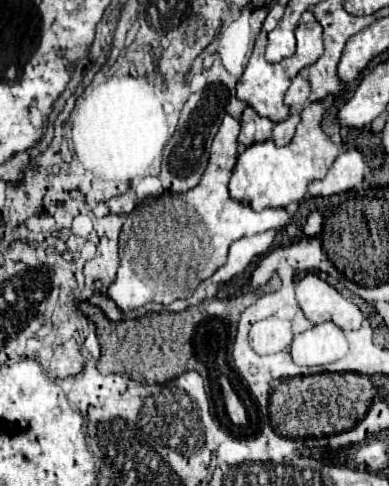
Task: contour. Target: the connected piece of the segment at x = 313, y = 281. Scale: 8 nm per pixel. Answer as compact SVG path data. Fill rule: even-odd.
M306 275L296 285L296 299L312 323L332 321L344 331L354 331L360 329L364 321L362 311L352 301L344 299L334 287L316 275Z

